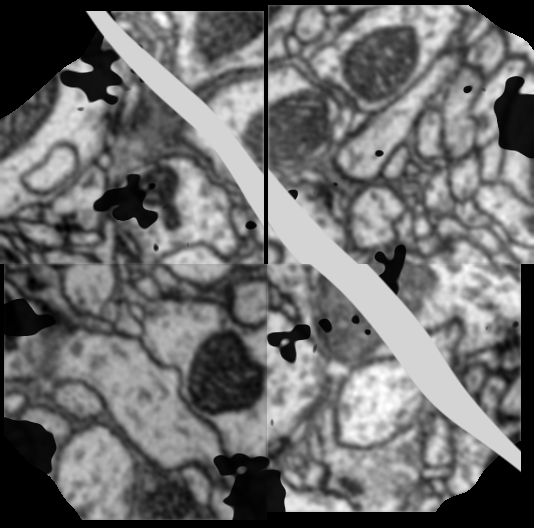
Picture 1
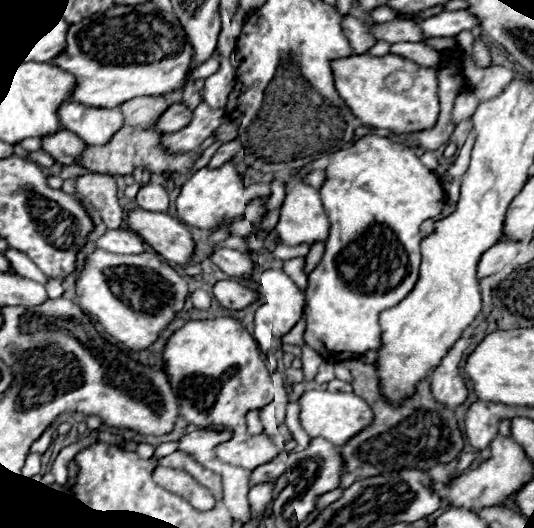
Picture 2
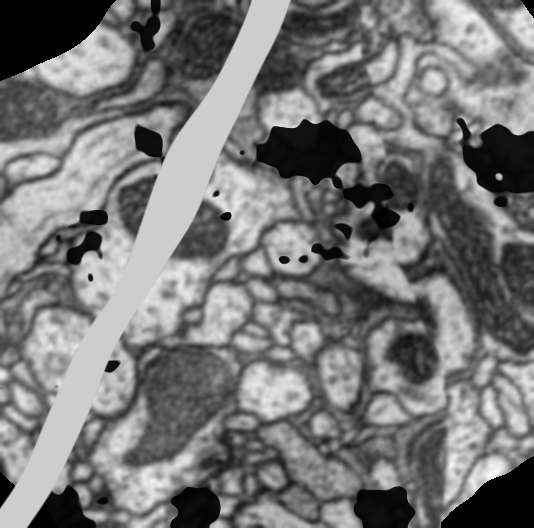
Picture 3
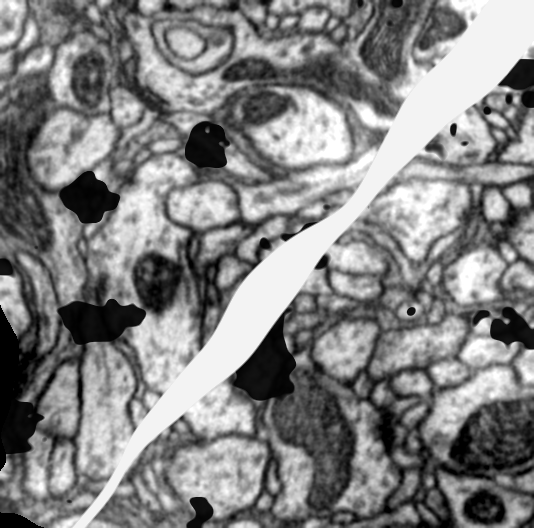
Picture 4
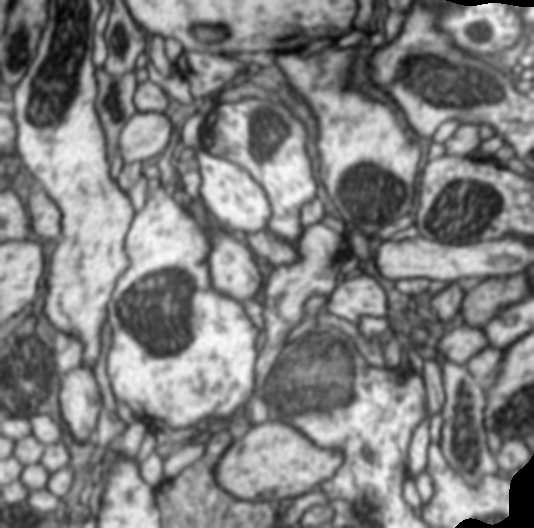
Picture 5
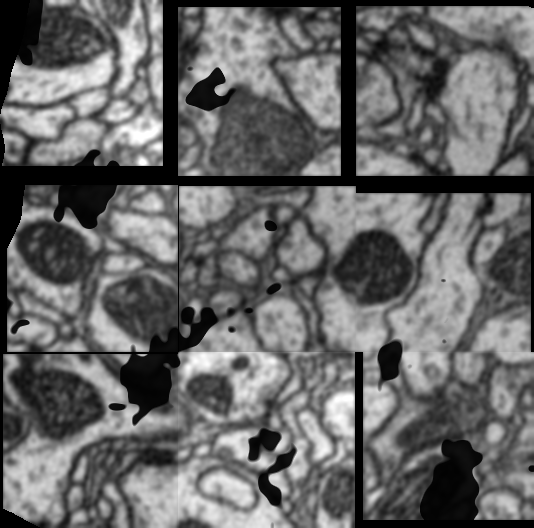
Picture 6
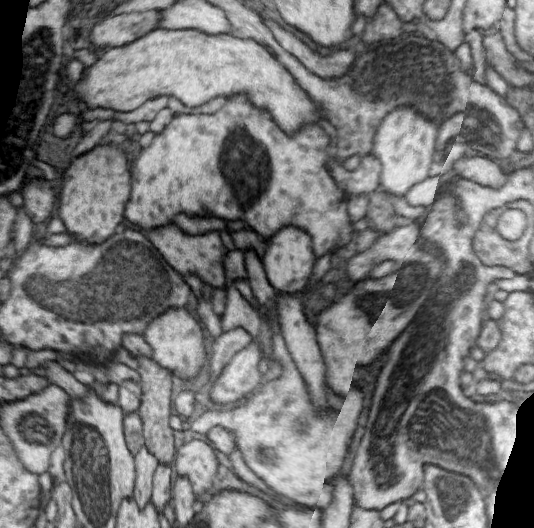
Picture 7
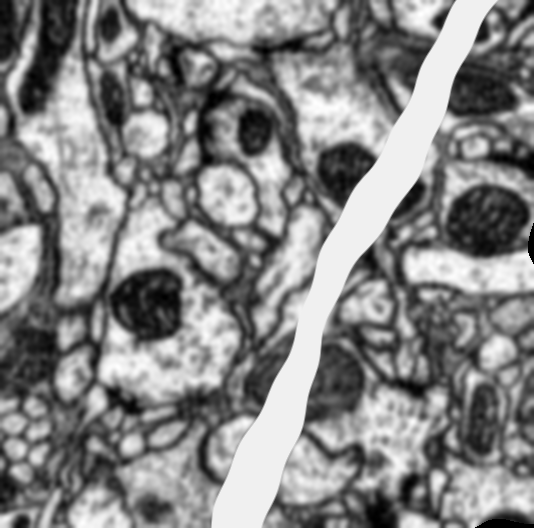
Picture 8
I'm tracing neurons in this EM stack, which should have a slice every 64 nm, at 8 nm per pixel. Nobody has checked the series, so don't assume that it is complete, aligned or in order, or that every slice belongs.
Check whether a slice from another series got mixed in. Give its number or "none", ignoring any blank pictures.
none

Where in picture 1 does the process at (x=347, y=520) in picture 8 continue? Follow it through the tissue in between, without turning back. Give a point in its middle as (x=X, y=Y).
(x=475, y=378)

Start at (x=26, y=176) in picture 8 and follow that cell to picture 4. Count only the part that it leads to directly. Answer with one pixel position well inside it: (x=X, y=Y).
(x=46, y=299)

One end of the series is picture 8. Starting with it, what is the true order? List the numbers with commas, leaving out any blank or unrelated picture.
8, 5, 1, 6, 2, 3, 7, 4

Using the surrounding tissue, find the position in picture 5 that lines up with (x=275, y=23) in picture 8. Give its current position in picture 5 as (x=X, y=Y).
(x=289, y=26)

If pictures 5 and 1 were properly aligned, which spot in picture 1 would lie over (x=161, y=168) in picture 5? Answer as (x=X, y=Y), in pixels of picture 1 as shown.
(x=130, y=287)

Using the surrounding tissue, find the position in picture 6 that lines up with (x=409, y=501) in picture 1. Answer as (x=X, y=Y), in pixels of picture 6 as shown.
(x=429, y=24)

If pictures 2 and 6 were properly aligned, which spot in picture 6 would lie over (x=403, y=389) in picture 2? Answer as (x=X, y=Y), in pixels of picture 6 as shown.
(x=429, y=364)

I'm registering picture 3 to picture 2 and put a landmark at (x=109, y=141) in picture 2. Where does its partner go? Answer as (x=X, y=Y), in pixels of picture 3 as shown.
(x=341, y=502)

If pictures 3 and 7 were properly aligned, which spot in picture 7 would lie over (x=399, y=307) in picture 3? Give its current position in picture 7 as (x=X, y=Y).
(x=320, y=377)

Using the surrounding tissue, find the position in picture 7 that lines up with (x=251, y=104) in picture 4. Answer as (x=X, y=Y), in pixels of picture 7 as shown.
(x=417, y=274)

